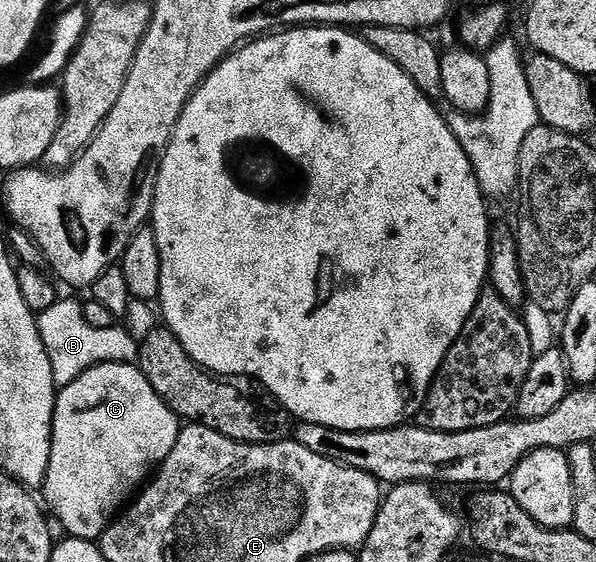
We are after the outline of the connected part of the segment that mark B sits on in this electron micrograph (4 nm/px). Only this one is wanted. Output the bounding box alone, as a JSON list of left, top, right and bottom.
[36,297,140,388]

